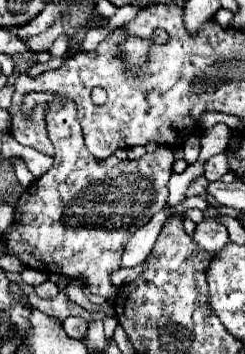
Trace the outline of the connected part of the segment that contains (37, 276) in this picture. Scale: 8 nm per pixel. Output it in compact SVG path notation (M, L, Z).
M26 267L26 269L20 273L20 277L22 277L22 281L24 281L24 283L28 283L28 285L34 285L34 287L36 287L48 279L48 273L44 275L42 271L36 271L36 269Z

